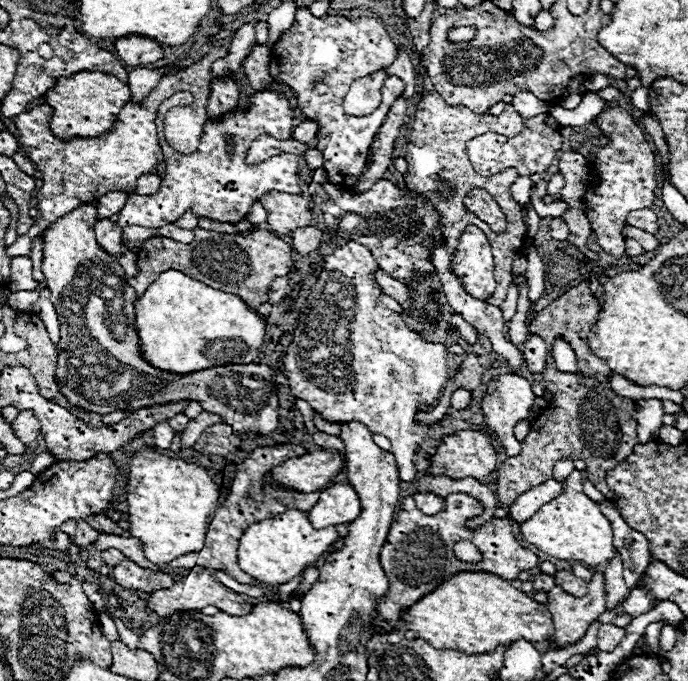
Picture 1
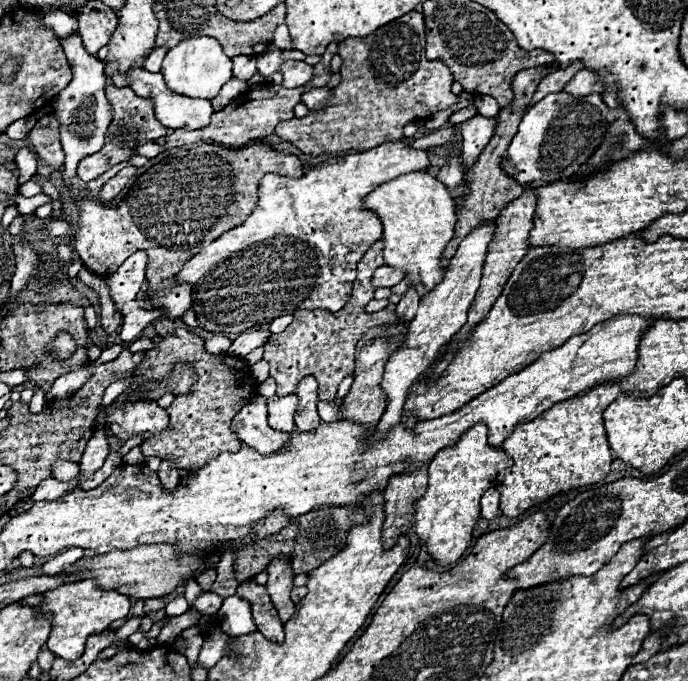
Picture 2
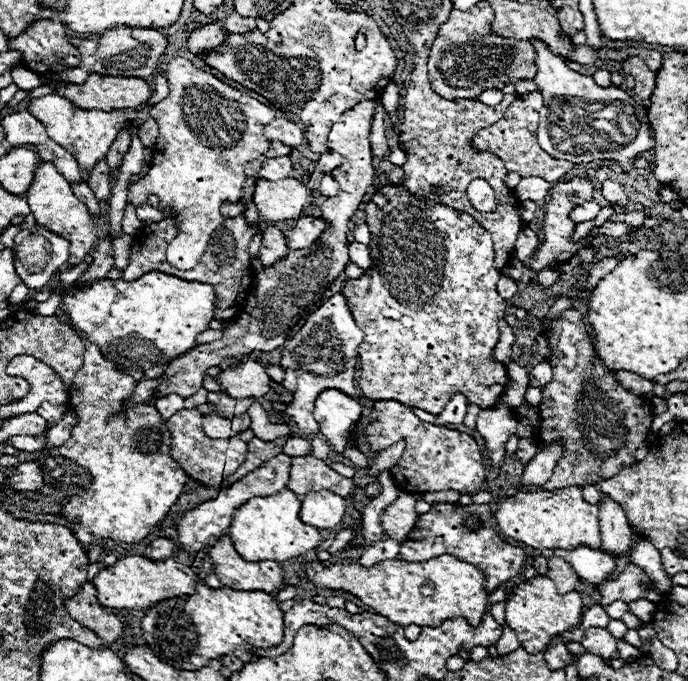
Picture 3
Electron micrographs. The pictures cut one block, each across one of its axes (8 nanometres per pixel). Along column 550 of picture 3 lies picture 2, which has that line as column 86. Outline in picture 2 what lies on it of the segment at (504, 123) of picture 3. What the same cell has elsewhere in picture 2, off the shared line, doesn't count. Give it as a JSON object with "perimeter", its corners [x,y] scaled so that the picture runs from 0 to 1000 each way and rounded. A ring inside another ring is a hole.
{"perimeter":[[[154,126],[154,141],[160,144],[160,153],[166,159],[166,176],[160,179],[157,188],[157,203],[154,203],[154,214],[116,235],[113,241],[113,261],[119,267],[131,267],[137,261],[142,261],[145,256],[151,256],[154,250],[160,250],[163,244],[180,238],[189,232],[189,226],[209,209],[221,209],[230,206],[235,200],[244,200],[250,191],[235,185],[227,173],[224,173],[224,153],[215,144],[203,144],[195,138],[195,132],[189,129],[169,129],[169,126]]]}

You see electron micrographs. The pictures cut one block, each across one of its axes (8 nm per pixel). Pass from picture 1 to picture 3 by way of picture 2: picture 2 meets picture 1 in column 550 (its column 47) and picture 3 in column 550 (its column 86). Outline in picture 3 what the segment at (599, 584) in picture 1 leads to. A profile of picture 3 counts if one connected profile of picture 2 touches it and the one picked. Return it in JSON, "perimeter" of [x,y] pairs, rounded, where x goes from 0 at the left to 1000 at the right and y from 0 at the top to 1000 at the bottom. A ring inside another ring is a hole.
{"perimeter":[[[779,843],[770,852],[759,852],[747,858],[735,878],[735,919],[741,919],[756,946],[773,960],[791,957],[799,937],[834,922],[846,905],[846,875],[840,869],[811,872],[805,866],[805,855],[797,846]]]}

